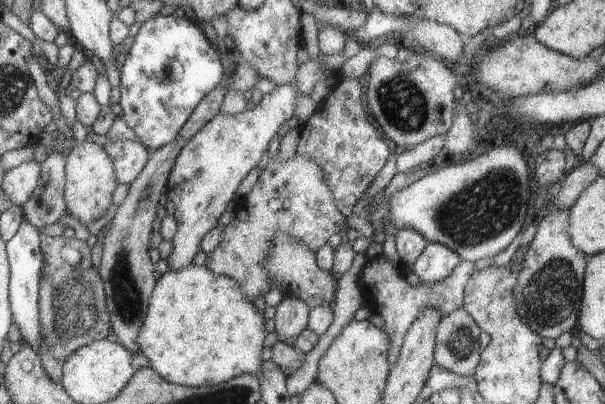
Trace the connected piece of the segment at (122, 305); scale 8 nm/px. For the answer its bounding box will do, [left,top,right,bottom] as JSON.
[98,31,241,353]

